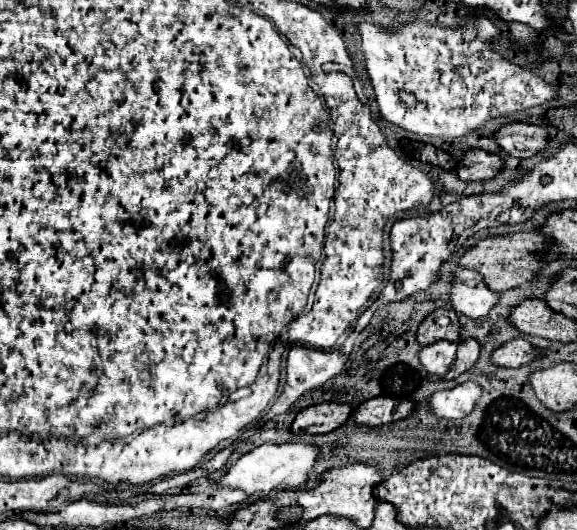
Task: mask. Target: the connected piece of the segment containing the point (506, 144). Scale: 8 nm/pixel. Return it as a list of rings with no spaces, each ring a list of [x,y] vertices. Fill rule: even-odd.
[[[512,122],[502,126],[494,140],[504,148],[510,156],[516,158],[532,158],[548,146],[550,132],[542,126],[532,126],[524,122]]]

